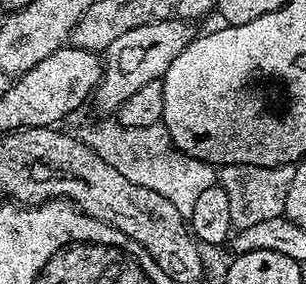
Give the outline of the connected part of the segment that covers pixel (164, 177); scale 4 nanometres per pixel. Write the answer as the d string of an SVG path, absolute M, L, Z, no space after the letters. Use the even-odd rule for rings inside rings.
M100 119L97 125L89 127L82 133L82 140L86 142L99 157L106 159L130 183L138 183L142 187L150 187L150 191L158 191L158 195L166 195L174 207L186 219L191 218L194 202L202 196L206 187L217 184L218 169L209 161L194 159L183 153L170 139L163 124L150 127L122 127L115 119Z

